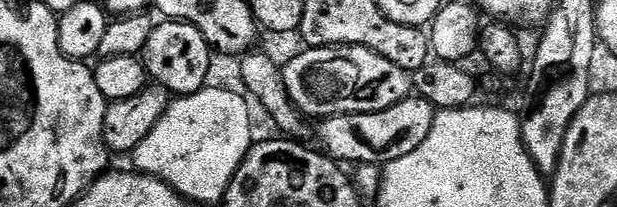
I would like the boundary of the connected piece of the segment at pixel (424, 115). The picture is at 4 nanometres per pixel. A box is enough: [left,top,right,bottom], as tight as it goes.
[318,95,435,167]

